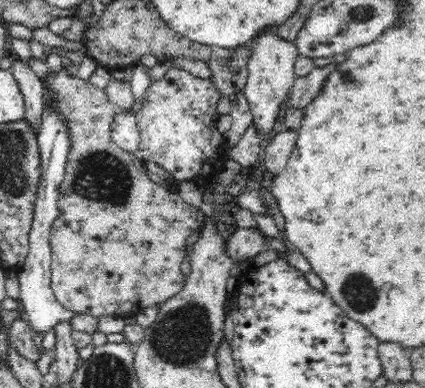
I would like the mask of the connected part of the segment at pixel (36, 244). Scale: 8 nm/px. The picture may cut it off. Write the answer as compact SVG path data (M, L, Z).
M50 53L46 59L30 58L28 64L36 72L36 75L43 82L45 90L45 102L40 116L38 134L38 146L40 146L40 164L42 164L42 175L38 185L38 193L35 203L35 213L29 234L29 259L27 263L16 269L21 301L19 309L22 311L22 319L28 321L35 333L38 331L51 331L52 326L60 320L70 320L77 314L62 307L56 300L51 288L51 246L50 234L52 225L59 216L58 199L60 197L60 185L64 181L66 165L68 165L68 155L72 149L72 136L70 136L70 126L68 118L58 110L58 98L56 92L50 88L48 77L60 73L65 69L62 56Z

